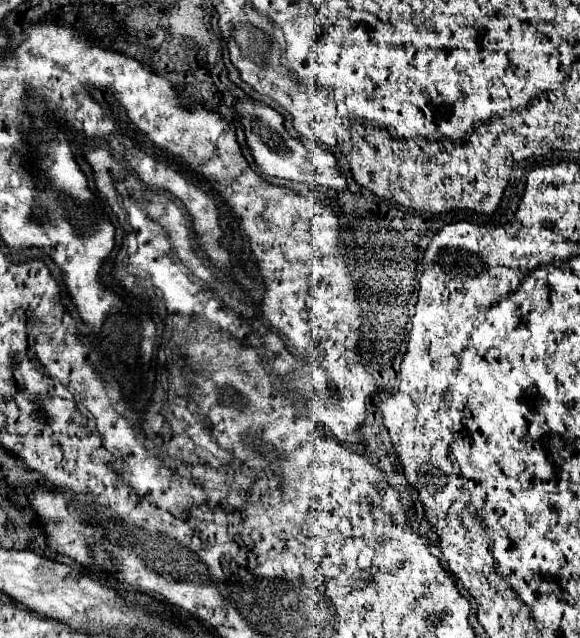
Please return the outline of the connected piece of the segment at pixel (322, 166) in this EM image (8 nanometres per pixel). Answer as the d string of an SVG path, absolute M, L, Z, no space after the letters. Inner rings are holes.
M243 99L233 105L233 111L243 125L251 155L265 175L281 177L281 179L289 179L289 181L299 181L299 183L313 183L313 185L321 185L327 189L345 189L347 187L345 177L337 169L337 161L335 161L333 153L327 151L325 147L319 147L319 163L317 163L313 159L311 151L305 149L297 139L293 139L287 133L287 129L283 127L283 117L275 109L271 109L269 105L261 105L257 101Z

